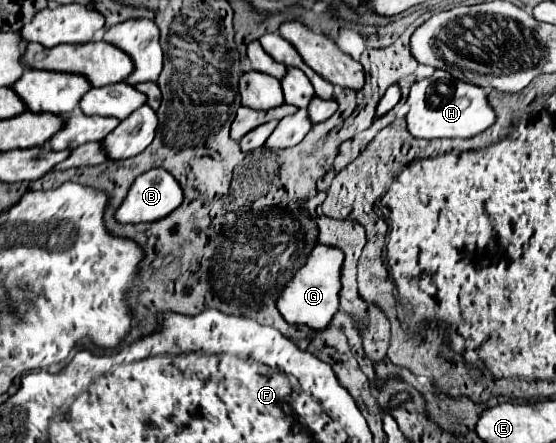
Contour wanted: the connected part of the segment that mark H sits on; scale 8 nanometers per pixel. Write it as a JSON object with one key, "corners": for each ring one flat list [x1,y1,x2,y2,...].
{"corners":[[435,70,431,78,415,82,405,104,409,106,409,112,405,114,407,130,413,138,471,138,495,122,487,92,479,86,451,78,447,70]]}

